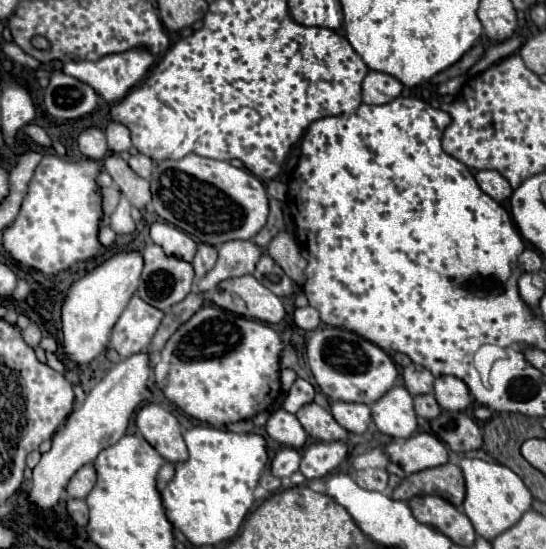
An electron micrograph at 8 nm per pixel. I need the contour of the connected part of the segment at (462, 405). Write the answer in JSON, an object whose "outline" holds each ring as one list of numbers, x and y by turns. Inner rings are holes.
{"outline":[[452,375,436,379,434,397,444,411,464,411,472,403,472,395,466,383]]}

